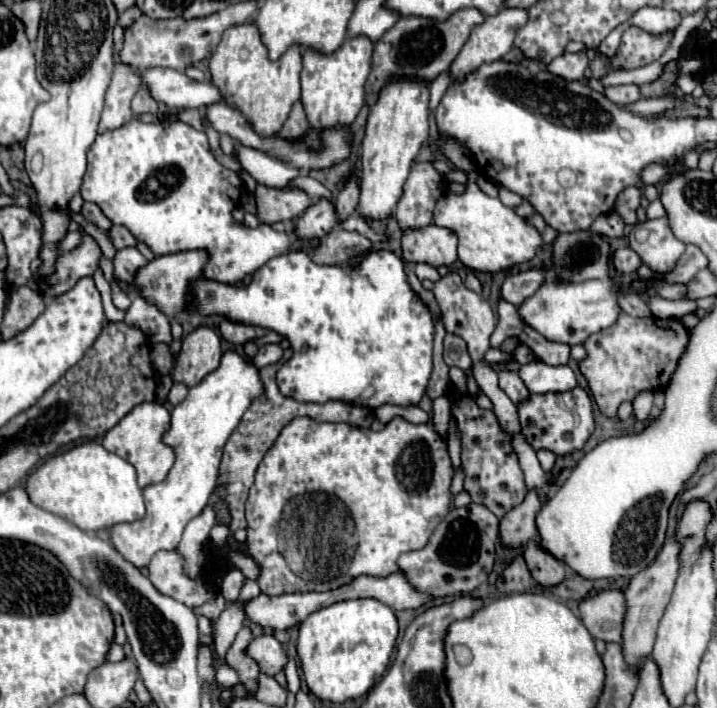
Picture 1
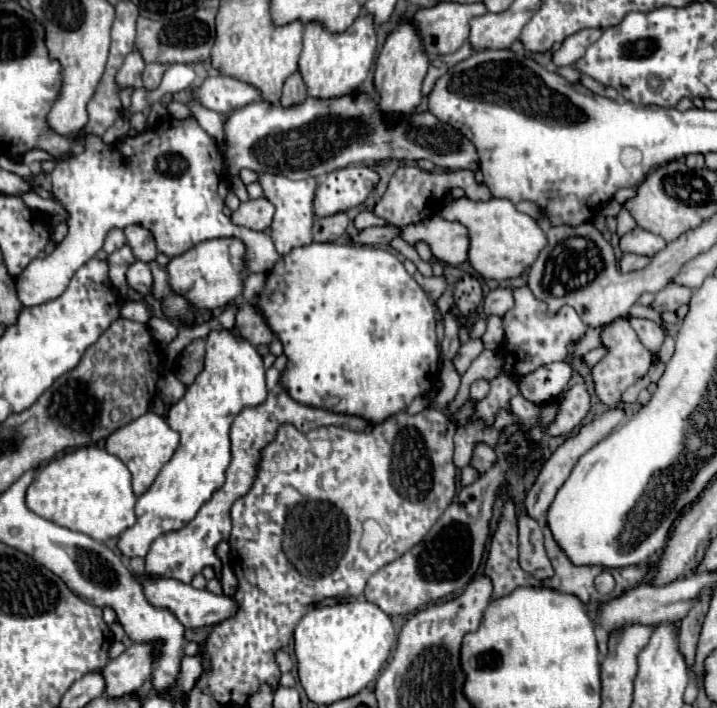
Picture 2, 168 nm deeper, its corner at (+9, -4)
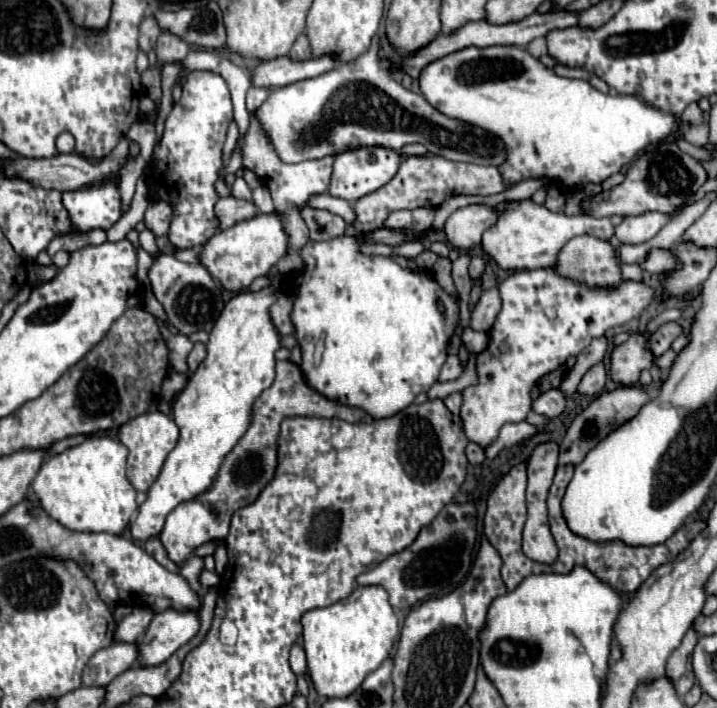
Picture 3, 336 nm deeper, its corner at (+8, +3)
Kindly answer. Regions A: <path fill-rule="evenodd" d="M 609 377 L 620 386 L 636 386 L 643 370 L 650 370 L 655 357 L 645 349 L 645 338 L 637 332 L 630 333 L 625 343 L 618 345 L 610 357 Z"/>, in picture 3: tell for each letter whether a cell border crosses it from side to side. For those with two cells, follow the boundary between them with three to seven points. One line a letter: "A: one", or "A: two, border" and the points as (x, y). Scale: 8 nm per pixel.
A: one

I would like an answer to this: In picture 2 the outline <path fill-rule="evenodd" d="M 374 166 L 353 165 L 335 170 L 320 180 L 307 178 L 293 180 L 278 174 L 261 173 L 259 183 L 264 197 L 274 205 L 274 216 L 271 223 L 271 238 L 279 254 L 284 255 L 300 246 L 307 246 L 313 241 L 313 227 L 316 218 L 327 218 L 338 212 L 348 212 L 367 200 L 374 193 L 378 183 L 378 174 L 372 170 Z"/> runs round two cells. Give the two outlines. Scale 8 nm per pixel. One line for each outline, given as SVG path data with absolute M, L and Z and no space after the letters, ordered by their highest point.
M370 164L353 165L320 178L313 200L316 217L327 218L362 205L375 192L372 188L381 184L372 168L374 166Z
M261 173L259 183L263 188L264 197L274 205L274 216L271 223L271 238L279 254L284 255L300 246L307 246L313 241L313 227L316 215L313 200L318 180L307 178L293 180L278 174Z

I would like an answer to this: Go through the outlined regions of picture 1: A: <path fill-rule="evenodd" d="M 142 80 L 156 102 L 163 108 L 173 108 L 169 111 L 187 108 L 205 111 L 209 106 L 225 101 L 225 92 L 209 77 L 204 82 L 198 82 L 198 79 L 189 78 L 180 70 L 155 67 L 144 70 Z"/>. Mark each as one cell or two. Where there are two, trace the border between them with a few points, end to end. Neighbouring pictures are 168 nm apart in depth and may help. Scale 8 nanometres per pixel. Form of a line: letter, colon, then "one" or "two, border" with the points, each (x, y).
A: one

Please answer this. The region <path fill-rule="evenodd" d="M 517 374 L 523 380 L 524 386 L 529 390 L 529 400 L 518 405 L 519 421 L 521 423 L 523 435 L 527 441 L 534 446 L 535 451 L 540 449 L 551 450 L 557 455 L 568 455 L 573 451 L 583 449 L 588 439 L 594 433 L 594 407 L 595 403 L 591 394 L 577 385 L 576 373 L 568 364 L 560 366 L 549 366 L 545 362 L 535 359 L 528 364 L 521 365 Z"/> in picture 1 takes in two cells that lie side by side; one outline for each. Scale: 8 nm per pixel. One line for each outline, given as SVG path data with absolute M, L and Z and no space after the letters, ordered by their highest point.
M535 359L524 366L521 365L517 374L530 395L567 392L578 386L576 373L568 364L549 366Z
M581 386L567 392L533 394L529 400L518 405L519 421L523 435L534 446L535 451L540 449L551 450L557 455L568 455L573 451L583 449L588 439L594 433L594 407L591 394Z

